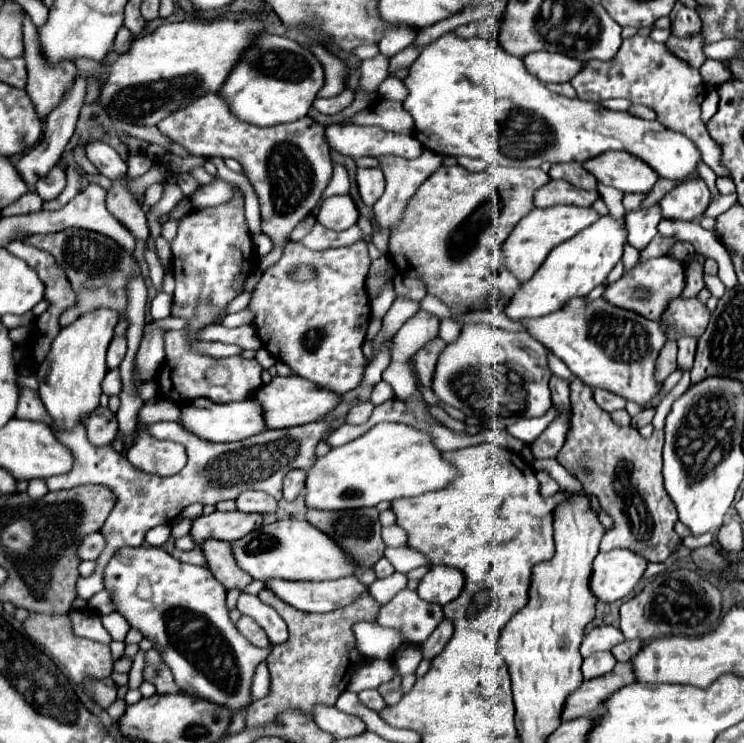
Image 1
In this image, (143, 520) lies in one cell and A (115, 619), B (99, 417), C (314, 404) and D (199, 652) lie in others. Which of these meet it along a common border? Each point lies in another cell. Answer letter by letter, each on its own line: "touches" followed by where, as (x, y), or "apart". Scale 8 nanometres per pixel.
A: apart
B: touches (92, 443)
C: touches (296, 425)
D: touches (111, 557)

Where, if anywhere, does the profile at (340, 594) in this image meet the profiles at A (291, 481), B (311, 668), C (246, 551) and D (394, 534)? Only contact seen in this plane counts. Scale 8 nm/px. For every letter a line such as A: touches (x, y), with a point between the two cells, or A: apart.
A: apart
B: touches (308, 611)
C: touches (310, 580)
D: apart

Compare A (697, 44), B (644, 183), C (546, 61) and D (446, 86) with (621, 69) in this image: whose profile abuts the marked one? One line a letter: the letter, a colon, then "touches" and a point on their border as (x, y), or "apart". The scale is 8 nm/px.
A: touches (680, 57)
B: apart
C: touches (577, 73)
D: touches (685, 135)

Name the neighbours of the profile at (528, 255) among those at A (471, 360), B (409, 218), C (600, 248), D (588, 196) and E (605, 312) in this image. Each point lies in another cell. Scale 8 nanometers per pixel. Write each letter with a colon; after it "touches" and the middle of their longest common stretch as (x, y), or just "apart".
A: apart
B: touches (506, 240)
C: touches (558, 245)
D: touches (564, 204)
E: apart

